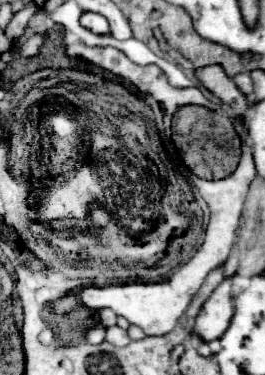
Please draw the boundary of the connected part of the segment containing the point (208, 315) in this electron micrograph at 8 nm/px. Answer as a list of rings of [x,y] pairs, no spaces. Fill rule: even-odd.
[[[225,278],[219,288],[209,296],[209,300],[203,304],[193,334],[197,334],[203,342],[217,340],[225,334],[229,328],[229,322],[233,318],[233,298],[231,298],[231,278]]]

